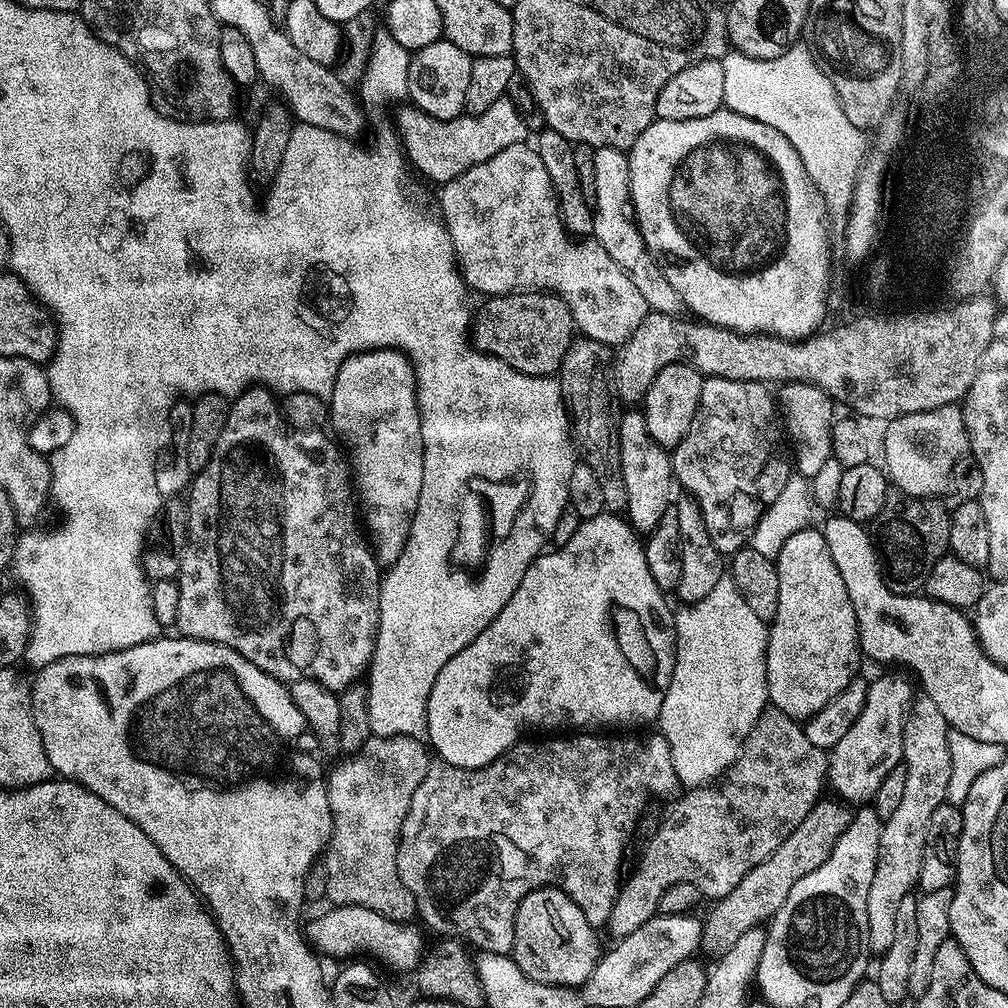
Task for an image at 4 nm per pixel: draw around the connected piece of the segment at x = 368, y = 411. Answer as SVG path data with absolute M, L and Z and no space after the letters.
M377 350L346 358L334 378L330 424L336 427L335 435L346 453L359 503L372 511L368 528L366 524L372 554L387 570L406 546L418 494L422 494L424 439L416 408L416 375L408 357L395 350Z

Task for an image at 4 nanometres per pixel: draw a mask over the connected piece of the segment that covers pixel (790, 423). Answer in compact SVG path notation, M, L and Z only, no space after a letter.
M782 384L778 388L778 412L782 417L783 427L786 429L787 439L790 441L790 452L794 457L794 468L799 475L815 478L824 467L828 460L833 459L832 454L832 416L834 401L817 384Z

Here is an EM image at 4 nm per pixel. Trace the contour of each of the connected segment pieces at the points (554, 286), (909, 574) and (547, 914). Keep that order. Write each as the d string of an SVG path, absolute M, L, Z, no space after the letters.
M527 143L506 146L506 150L501 150L499 154L494 154L494 158L490 158L478 166L470 166L470 170L466 170L458 178L439 185L438 191L440 191L441 212L439 215L442 217L442 223L448 229L452 239L460 274L464 278L464 283L468 285L473 293L484 292L483 295L489 297L505 296L508 292L538 291L550 292L561 296L568 303L568 309L572 311L575 327L583 335L588 336L590 339L596 339L607 346L623 344L624 341L630 338L630 334L634 334L634 330L638 330L642 318L648 316L650 309L646 306L646 301L642 298L642 294L638 294L638 290L635 288L634 282L630 282L626 270L622 270L622 266L618 266L618 262L614 262L614 258L610 258L610 254L606 254L606 250L599 242L595 238L573 238L564 229L564 223L560 217L560 207L556 204L556 191L550 182L550 174L546 174L546 166L542 166L542 158L538 158L535 147L529 146Z
M899 490L889 491L886 502L870 524L872 545L880 576L894 594L915 596L923 589L930 570L948 552L950 512L936 498L907 496Z
M539 888L526 894L518 906L510 955L534 982L579 989L595 974L596 964L602 955L596 932L593 924L586 922L586 914L582 914L580 907L563 890Z

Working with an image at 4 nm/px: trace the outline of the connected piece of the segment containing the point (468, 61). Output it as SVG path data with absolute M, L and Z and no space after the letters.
M447 38L435 40L430 46L422 46L411 53L408 62L408 95L407 99L415 107L420 108L426 114L430 114L439 120L449 120L464 112L462 89L470 86L470 70L472 69L473 57L464 52L458 46L454 46Z

